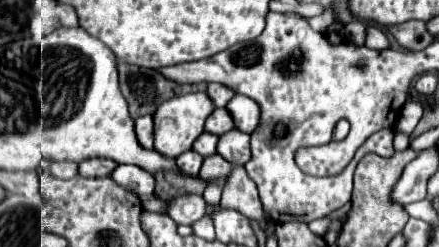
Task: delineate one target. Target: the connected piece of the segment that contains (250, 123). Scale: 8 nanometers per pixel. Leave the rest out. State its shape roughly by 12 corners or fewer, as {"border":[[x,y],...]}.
{"border":[[235,95],[227,109],[235,127],[253,133],[261,109],[247,95]]}

